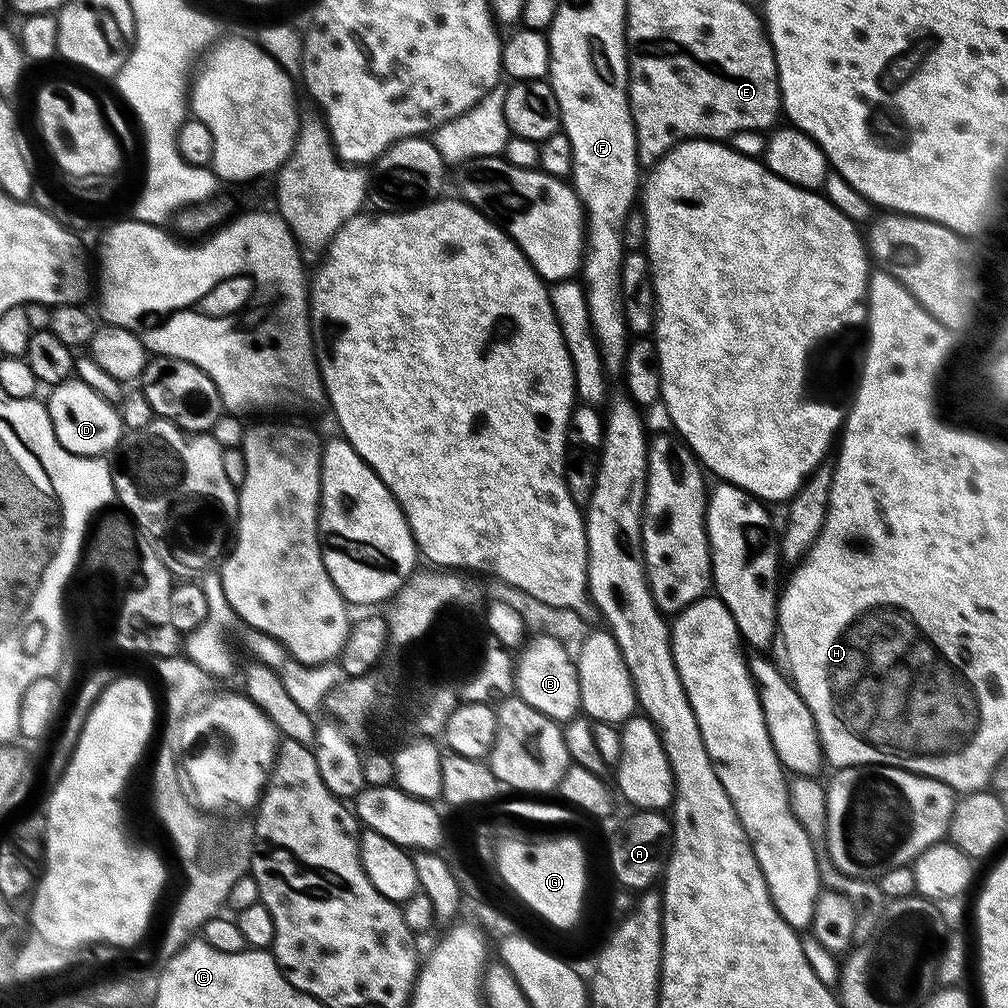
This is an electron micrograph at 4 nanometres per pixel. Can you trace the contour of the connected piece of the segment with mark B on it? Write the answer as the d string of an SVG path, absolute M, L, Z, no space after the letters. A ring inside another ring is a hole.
M536 634L519 649L515 657L515 695L551 720L567 722L581 711L576 662L558 638Z

